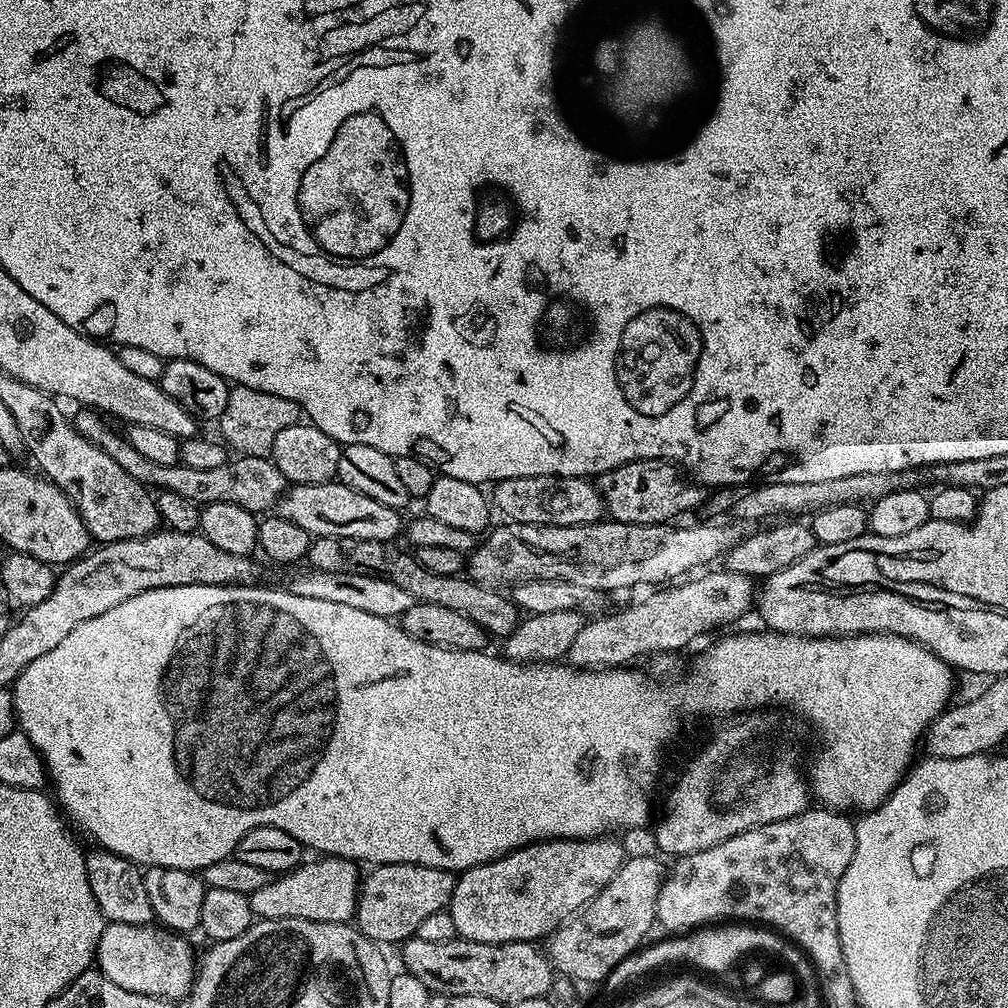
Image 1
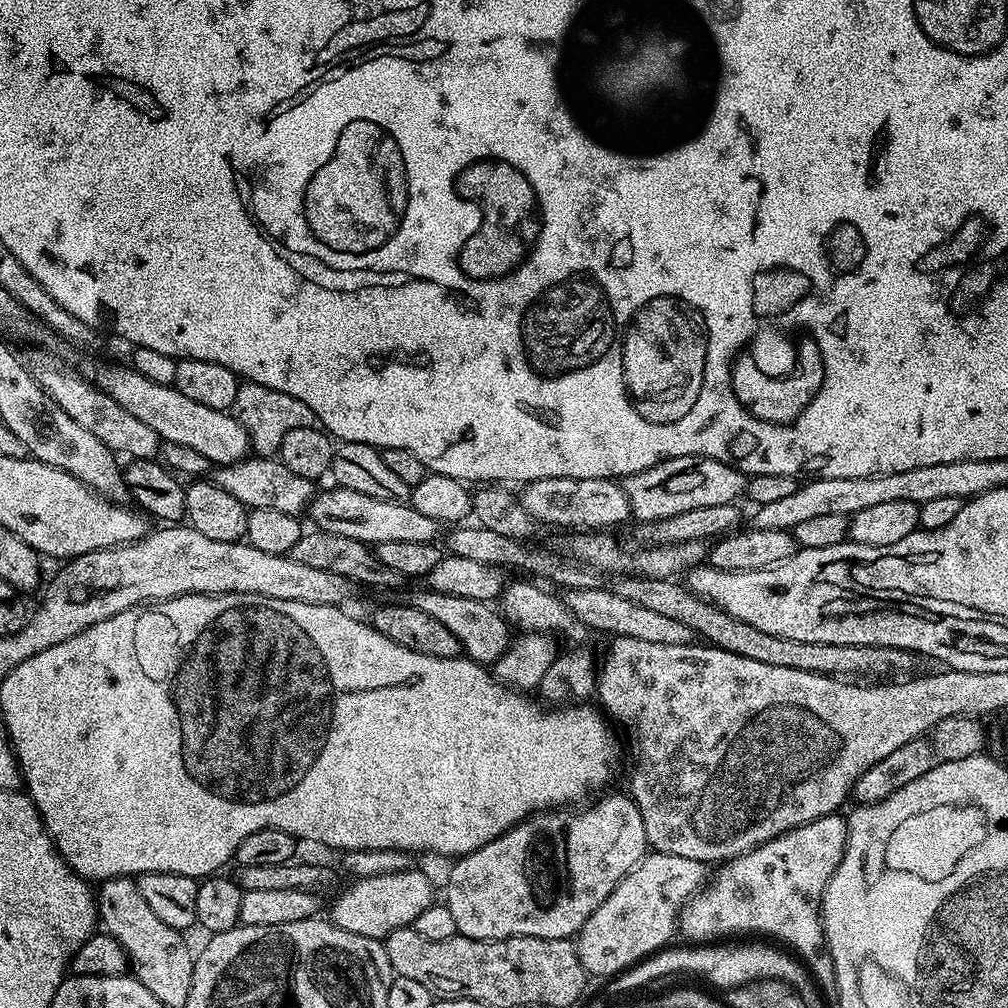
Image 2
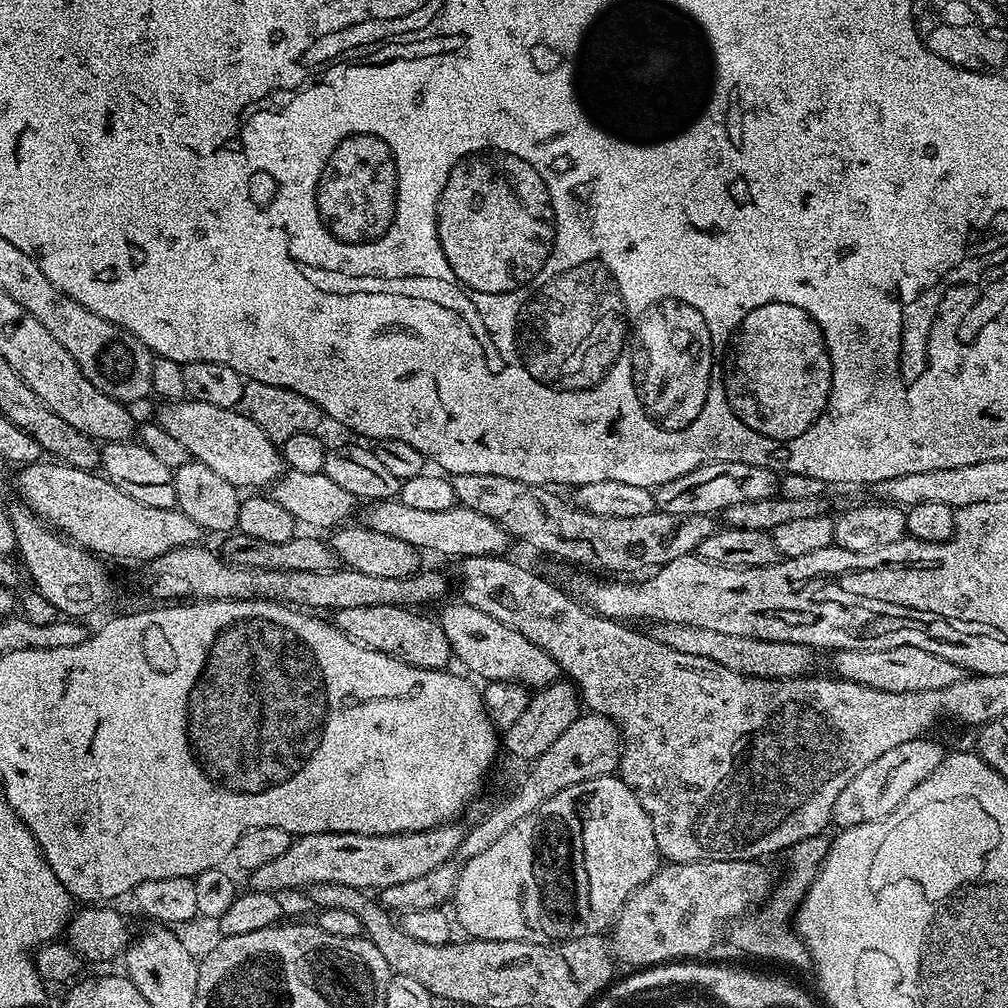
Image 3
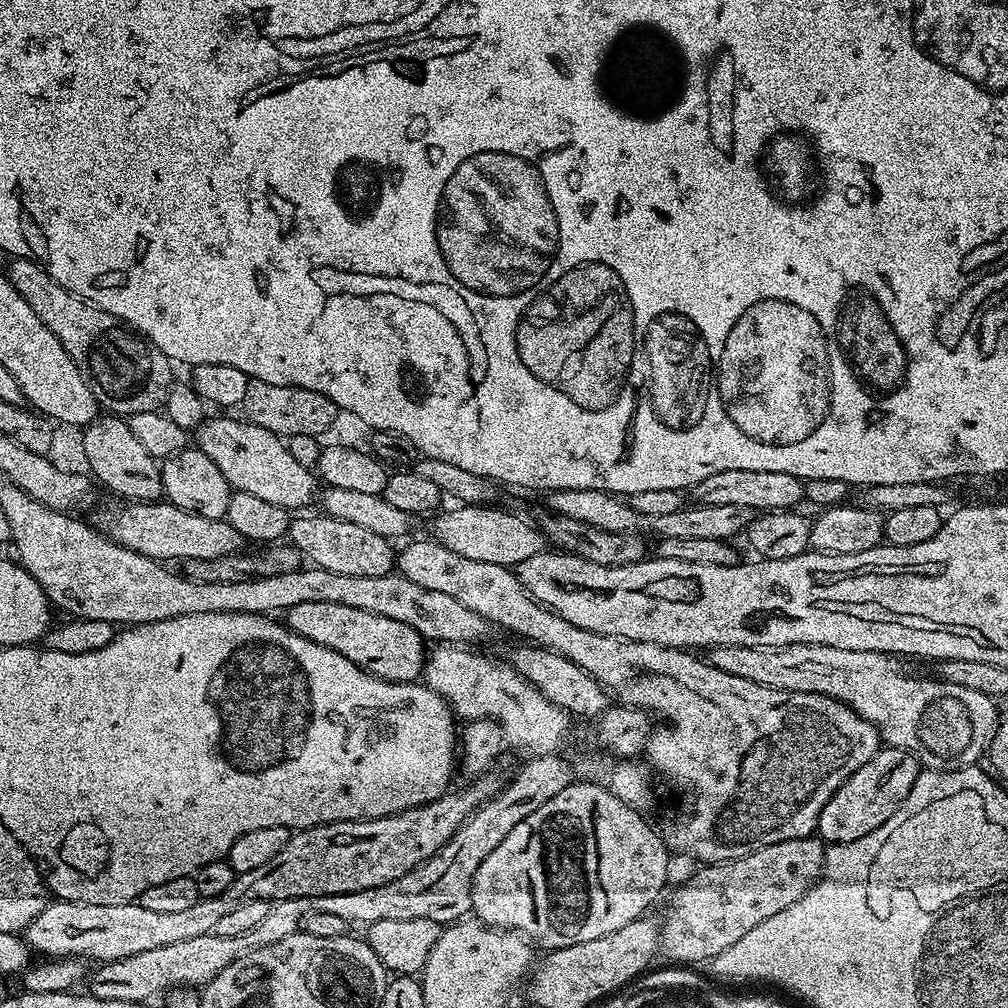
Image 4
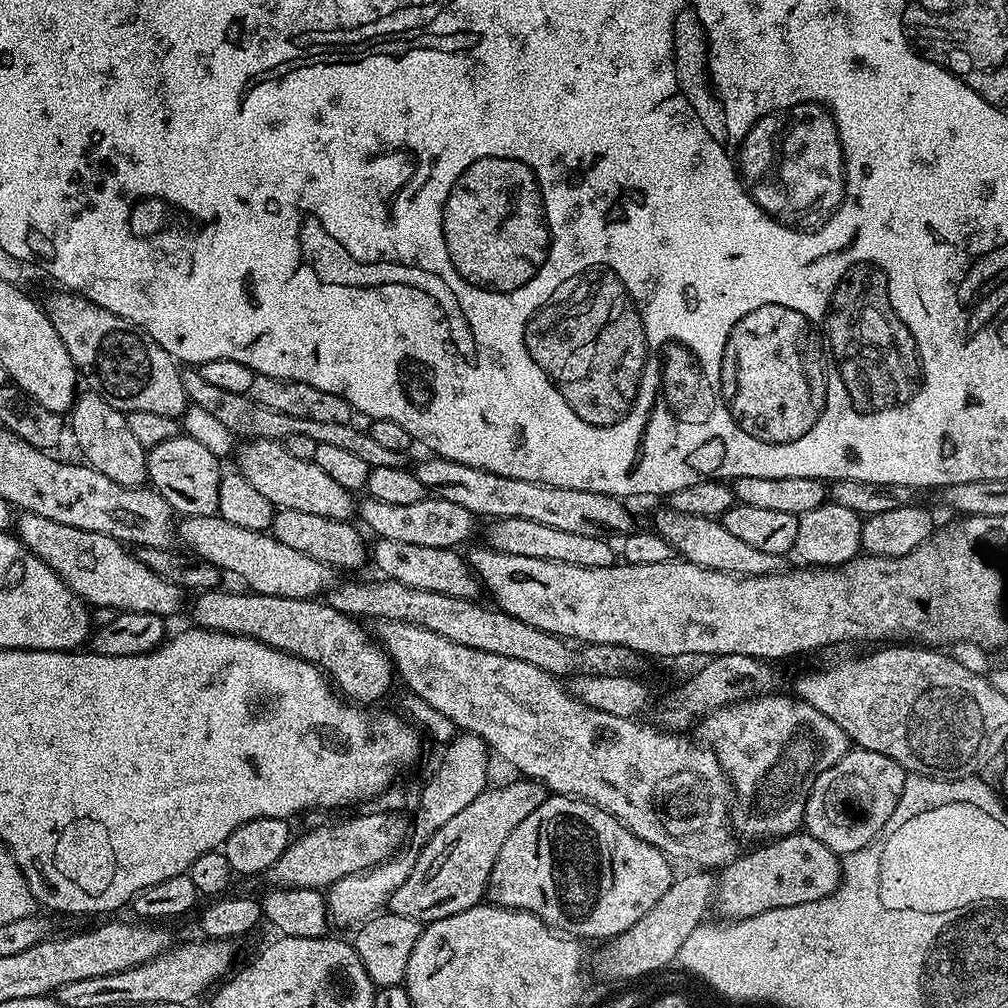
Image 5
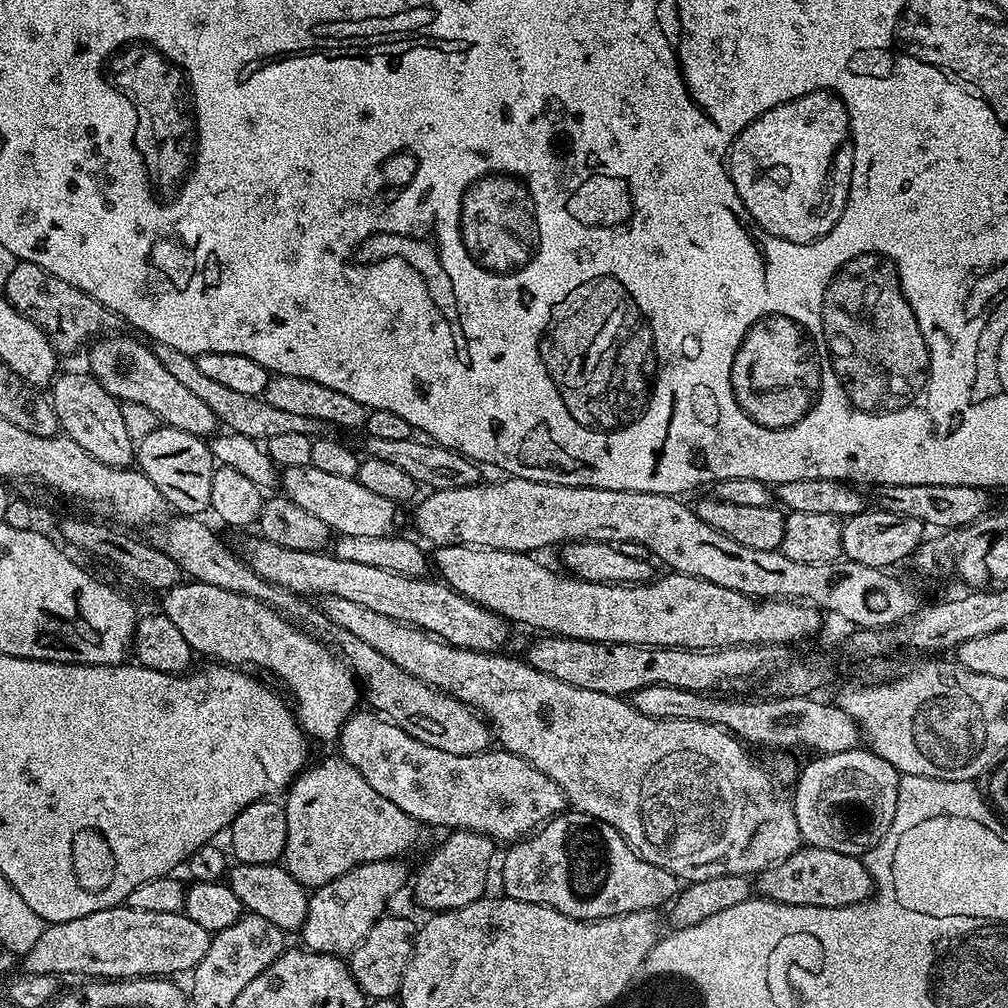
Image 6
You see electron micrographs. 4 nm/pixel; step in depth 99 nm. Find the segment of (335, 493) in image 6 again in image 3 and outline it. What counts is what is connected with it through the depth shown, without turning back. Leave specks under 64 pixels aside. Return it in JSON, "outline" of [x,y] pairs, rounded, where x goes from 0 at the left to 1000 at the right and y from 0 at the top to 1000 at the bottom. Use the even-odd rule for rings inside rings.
{"outline":[[[173,397],[158,402],[159,413],[157,420],[163,424],[165,431],[170,431],[181,442],[185,442],[188,453],[212,466],[212,470],[224,474],[235,486],[260,486],[269,482],[280,471],[280,448],[274,439],[261,429],[248,415],[234,405],[221,405],[220,403],[208,403],[208,399],[196,399],[195,397]]]}

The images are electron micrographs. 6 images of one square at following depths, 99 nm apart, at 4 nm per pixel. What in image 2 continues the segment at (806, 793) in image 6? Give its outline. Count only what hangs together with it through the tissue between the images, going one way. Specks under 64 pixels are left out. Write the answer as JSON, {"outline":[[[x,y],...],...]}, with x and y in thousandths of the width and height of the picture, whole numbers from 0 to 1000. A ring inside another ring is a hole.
{"outline":[[[947,710],[935,712],[935,716],[928,718],[919,728],[899,736],[899,740],[891,740],[887,748],[879,748],[875,756],[863,760],[849,773],[847,790],[853,798],[869,798],[873,794],[883,792],[899,776],[907,776],[907,772],[915,772],[915,768],[923,768],[927,760],[935,760],[938,756],[950,756],[950,752],[971,750],[978,742],[978,722],[971,713],[962,710]]]}

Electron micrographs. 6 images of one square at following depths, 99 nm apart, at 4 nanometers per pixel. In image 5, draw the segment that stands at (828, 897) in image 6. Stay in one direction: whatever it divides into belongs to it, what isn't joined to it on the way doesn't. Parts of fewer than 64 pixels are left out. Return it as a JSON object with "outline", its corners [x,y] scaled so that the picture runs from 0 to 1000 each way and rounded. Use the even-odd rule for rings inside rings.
{"outline":[[[801,823],[786,825],[782,829],[763,832],[756,841],[747,845],[731,848],[712,869],[712,901],[715,910],[723,914],[748,911],[760,903],[776,903],[780,899],[796,899],[800,895],[812,895],[812,891],[819,891],[829,885],[835,872],[835,853],[823,839],[819,839],[812,831],[808,831]]]}

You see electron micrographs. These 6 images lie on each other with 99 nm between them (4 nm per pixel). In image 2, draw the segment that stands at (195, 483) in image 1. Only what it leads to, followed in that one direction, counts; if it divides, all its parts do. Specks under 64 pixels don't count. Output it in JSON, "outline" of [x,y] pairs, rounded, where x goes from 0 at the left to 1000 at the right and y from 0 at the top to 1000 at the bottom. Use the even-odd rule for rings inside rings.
{"outline":[[[247,451],[232,460],[219,460],[209,469],[209,479],[215,480],[224,490],[236,494],[242,503],[249,506],[277,506],[279,510],[298,512],[305,509],[310,493],[315,484],[311,477],[300,474],[300,470],[292,470],[288,462],[284,462],[276,454],[269,452]]]}

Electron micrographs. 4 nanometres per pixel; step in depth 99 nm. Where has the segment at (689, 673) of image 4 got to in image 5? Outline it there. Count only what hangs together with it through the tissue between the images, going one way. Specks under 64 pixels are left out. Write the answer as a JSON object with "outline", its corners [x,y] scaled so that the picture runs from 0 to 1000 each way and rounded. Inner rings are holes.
{"outline":[[[374,535],[367,544],[367,556],[378,572],[383,575],[394,575],[399,577],[399,581],[410,583],[411,585],[431,585],[435,589],[446,589],[450,593],[459,595],[472,595],[478,587],[478,580],[472,573],[467,560],[459,551],[455,552],[455,547],[447,544],[436,544],[435,542],[407,542],[407,538],[387,538],[386,536]],[[789,689],[753,690],[708,704],[689,719],[693,737],[706,743],[728,787],[728,817],[742,829],[773,831],[795,824],[798,805],[808,776],[843,744],[839,724]]]}

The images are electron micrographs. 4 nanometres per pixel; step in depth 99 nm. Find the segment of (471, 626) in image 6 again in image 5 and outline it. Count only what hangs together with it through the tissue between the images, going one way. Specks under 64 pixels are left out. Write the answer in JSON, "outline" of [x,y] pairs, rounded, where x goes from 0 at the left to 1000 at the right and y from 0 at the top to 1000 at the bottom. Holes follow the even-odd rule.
{"outline":[[[216,510],[180,515],[177,520],[177,532],[188,540],[186,543],[189,551],[208,558],[213,563],[217,563],[219,568],[232,567],[236,574],[246,578],[243,580],[249,586],[257,587],[259,591],[308,595],[316,592],[331,579],[331,567],[325,561],[312,558],[312,554],[304,554],[304,550],[276,538],[266,528],[243,526],[241,522],[232,522],[232,518],[224,518],[224,514]]]}

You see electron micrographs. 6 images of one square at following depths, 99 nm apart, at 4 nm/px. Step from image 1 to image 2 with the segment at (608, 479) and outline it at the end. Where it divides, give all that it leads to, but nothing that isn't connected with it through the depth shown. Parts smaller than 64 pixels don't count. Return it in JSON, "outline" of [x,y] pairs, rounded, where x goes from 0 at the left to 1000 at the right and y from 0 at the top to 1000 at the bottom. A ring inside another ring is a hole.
{"outline":[[[670,452],[617,476],[627,512],[635,518],[663,515],[690,503],[729,500],[739,491],[739,479],[739,469],[699,452]]]}

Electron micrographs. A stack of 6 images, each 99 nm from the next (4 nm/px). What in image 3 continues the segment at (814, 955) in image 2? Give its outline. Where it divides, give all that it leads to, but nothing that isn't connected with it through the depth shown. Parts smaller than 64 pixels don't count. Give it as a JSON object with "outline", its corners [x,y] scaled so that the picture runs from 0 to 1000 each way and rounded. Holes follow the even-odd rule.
{"outline":[[[814,827],[796,831],[788,840],[782,842],[778,857],[778,870],[773,870],[765,889],[753,898],[745,907],[739,908],[733,915],[727,916],[726,937],[742,948],[755,948],[758,952],[771,952],[774,956],[783,956],[786,960],[802,960],[804,949],[802,940],[788,920],[788,910],[794,904],[794,896],[804,883],[813,860],[821,850],[822,830]]]}

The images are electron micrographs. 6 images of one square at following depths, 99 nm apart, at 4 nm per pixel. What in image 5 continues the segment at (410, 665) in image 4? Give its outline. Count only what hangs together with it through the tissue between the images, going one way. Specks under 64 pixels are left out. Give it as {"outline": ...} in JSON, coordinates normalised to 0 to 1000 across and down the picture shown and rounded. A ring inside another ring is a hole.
{"outline":[[[211,585],[199,587],[190,599],[189,618],[195,623],[207,623],[209,627],[227,627],[233,631],[247,631],[269,643],[287,647],[301,655],[307,655],[313,660],[326,676],[332,686],[342,694],[354,700],[369,700],[372,694],[377,694],[389,683],[391,664],[384,645],[377,640],[368,626],[360,623],[356,614],[331,605],[320,594],[311,593],[297,595],[296,593],[280,593],[279,591],[259,591],[257,587],[241,585],[242,587],[222,587]]]}

